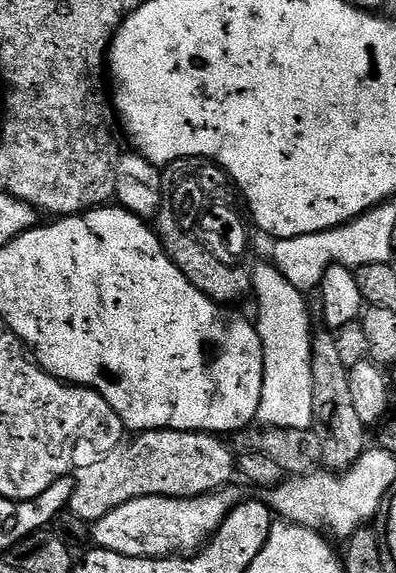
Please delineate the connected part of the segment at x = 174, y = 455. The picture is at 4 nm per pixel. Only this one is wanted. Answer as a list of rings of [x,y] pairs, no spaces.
[[[143,430],[135,433],[135,438],[126,440],[122,445],[118,446],[114,451],[109,452],[108,455],[104,455],[98,462],[89,465],[88,467],[82,467],[76,471],[73,475],[72,481],[74,484],[74,491],[70,494],[70,505],[68,507],[69,513],[74,513],[76,517],[82,522],[87,524],[93,524],[99,522],[104,516],[108,516],[108,512],[112,512],[112,508],[120,508],[120,504],[128,504],[128,500],[136,500],[137,498],[143,498],[144,496],[168,496],[169,498],[195,498],[201,494],[213,494],[215,490],[221,490],[227,485],[226,482],[230,477],[235,477],[236,474],[236,458],[232,453],[231,447],[226,446],[221,437],[204,434],[201,432],[195,432],[192,430]]]

